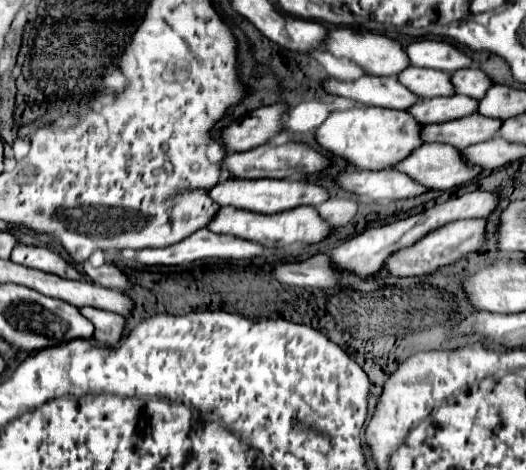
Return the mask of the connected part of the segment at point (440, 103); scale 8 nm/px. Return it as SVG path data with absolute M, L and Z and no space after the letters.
M455 94L447 98L441 96L441 98L421 100L413 108L409 108L409 114L413 114L423 124L441 124L441 122L469 116L477 112L477 108L479 108L479 100L463 94Z

